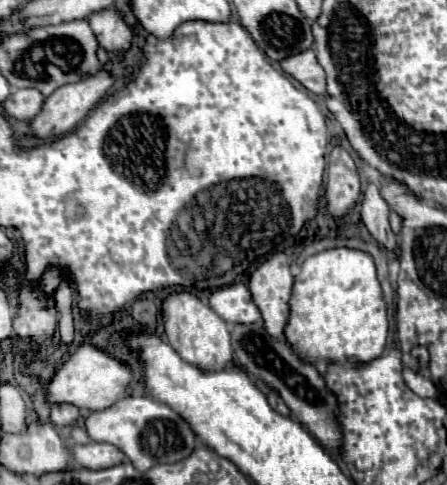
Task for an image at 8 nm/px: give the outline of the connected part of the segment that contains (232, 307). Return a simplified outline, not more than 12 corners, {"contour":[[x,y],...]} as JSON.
{"contour":[[244,283],[210,295],[210,307],[228,323],[262,319]]}

